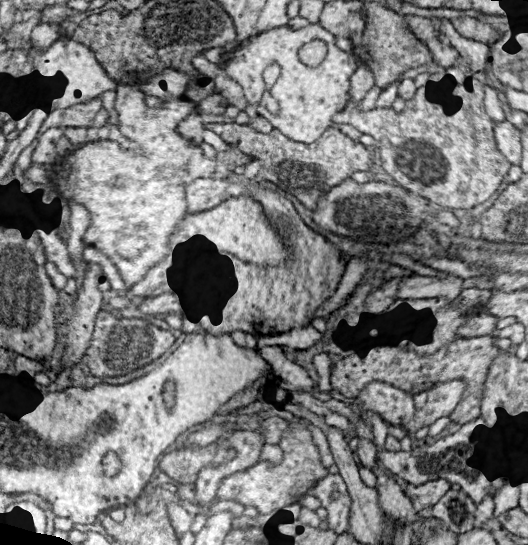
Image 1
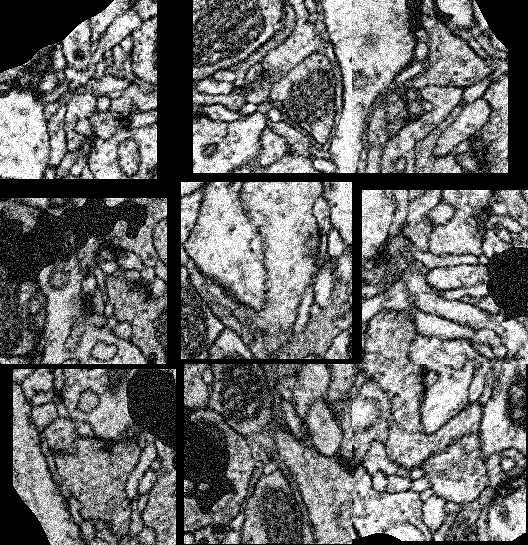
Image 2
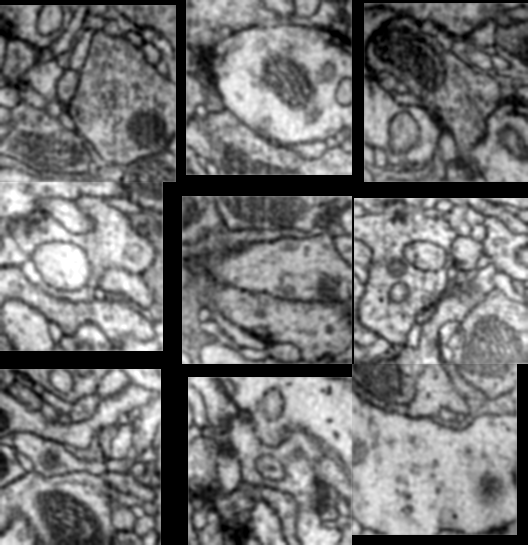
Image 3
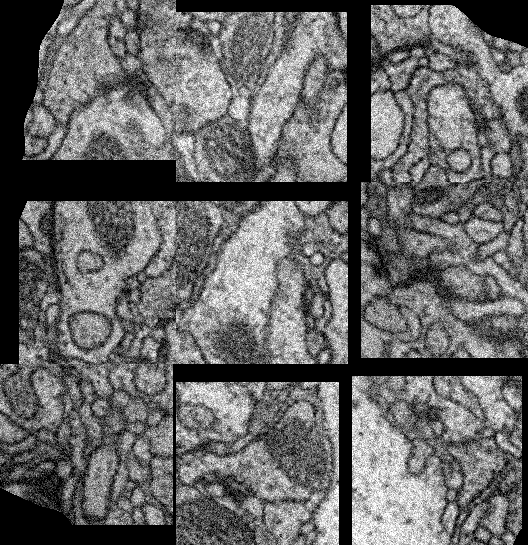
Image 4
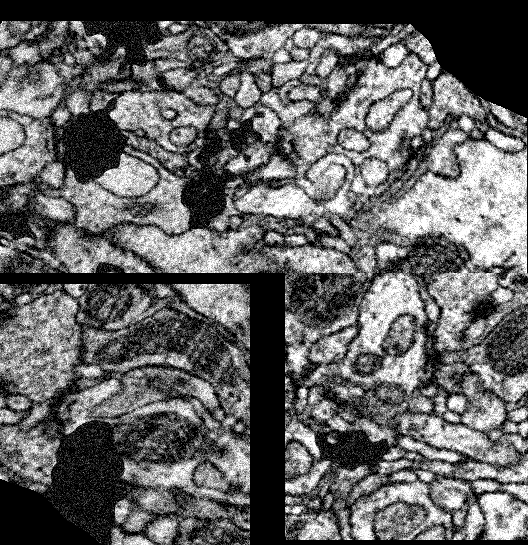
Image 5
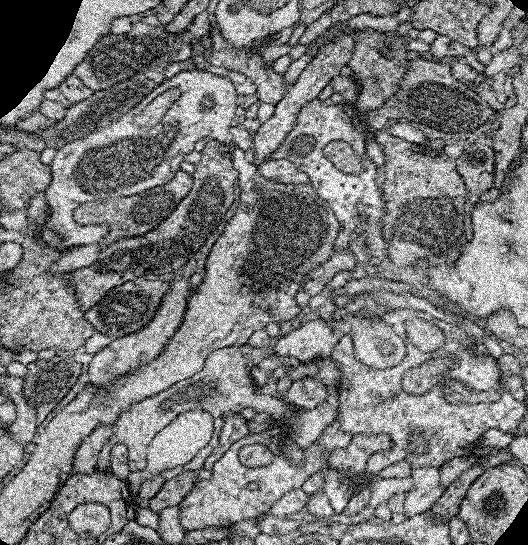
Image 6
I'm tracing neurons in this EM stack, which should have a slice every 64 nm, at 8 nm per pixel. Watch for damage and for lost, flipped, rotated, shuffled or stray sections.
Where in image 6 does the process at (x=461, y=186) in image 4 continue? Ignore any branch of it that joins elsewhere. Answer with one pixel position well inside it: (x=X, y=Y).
(x=293, y=503)

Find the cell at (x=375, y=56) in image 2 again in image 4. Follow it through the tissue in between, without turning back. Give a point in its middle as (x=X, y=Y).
(x=382, y=523)

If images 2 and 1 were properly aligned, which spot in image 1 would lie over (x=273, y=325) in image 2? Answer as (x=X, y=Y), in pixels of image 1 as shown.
(x=322, y=275)

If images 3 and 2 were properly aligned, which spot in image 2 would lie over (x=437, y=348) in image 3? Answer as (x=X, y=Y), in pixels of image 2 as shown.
(x=243, y=83)

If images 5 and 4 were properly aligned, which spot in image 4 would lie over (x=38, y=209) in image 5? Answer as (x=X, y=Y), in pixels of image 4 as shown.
(x=312, y=47)

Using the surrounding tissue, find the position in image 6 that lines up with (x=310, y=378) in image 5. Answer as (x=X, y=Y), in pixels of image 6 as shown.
(x=248, y=155)

